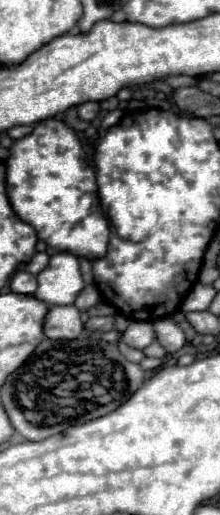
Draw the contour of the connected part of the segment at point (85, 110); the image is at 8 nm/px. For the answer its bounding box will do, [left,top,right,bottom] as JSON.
[77,101,99,121]

